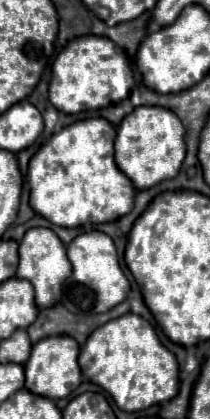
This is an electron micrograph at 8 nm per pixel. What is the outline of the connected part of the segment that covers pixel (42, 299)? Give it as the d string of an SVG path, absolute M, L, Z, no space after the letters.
M30 228L20 242L20 264L16 278L30 280L36 290L38 308L52 308L60 302L62 282L72 274L72 264L66 256L66 246L50 228Z

